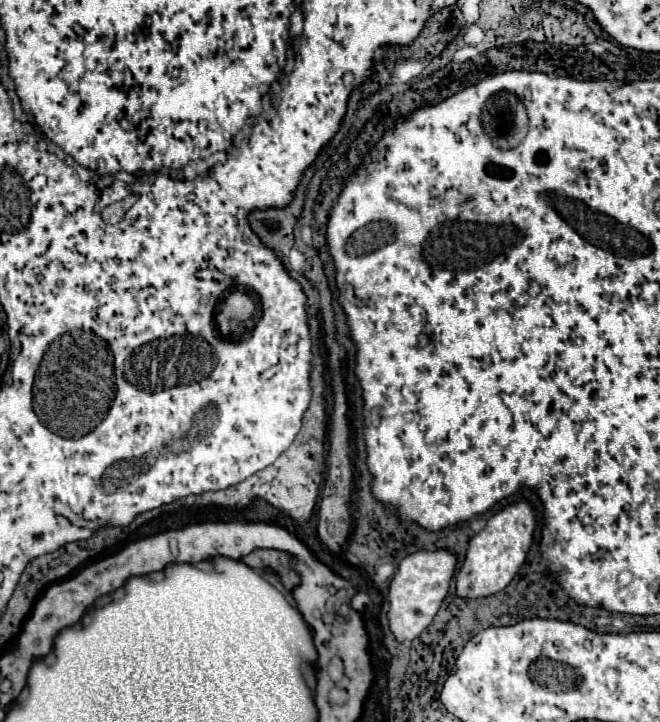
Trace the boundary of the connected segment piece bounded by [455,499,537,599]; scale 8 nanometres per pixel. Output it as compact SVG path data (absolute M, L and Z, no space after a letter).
M525 499L507 505L505 509L489 517L485 529L469 541L465 561L455 579L455 593L463 599L479 599L505 589L527 557L535 525L535 513Z

